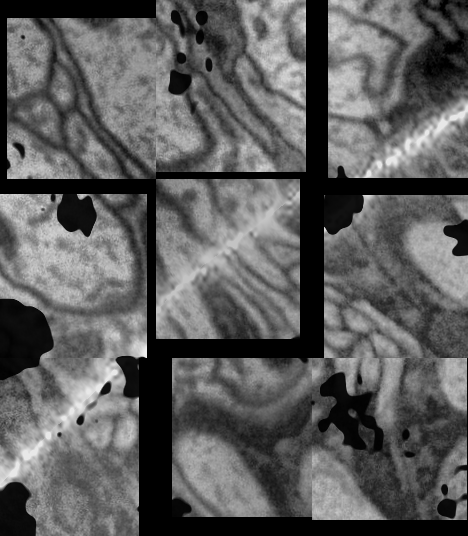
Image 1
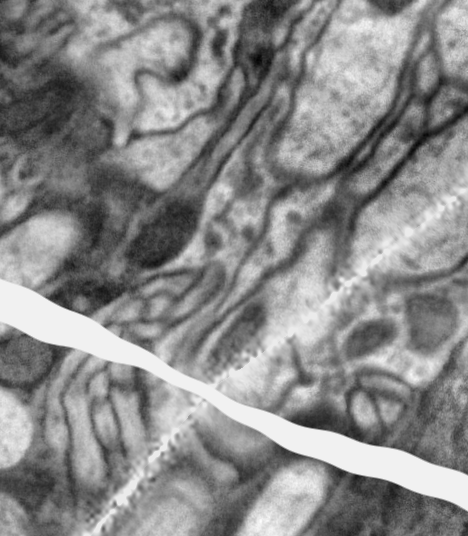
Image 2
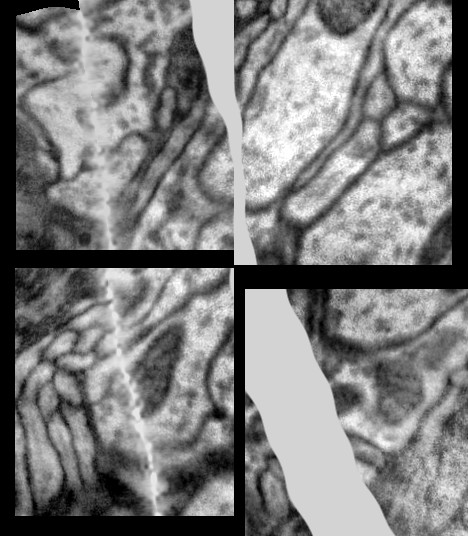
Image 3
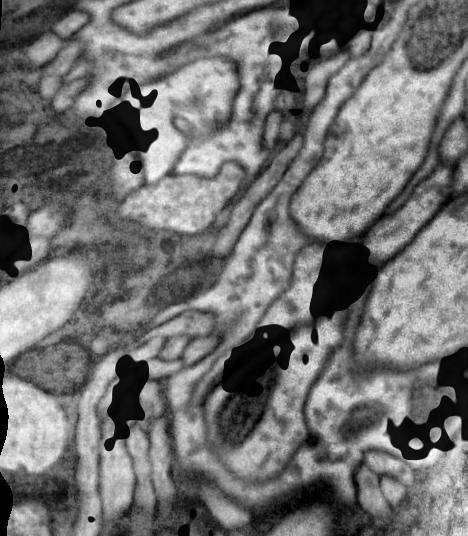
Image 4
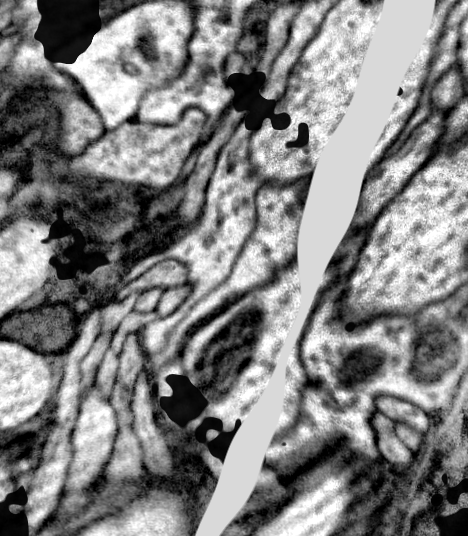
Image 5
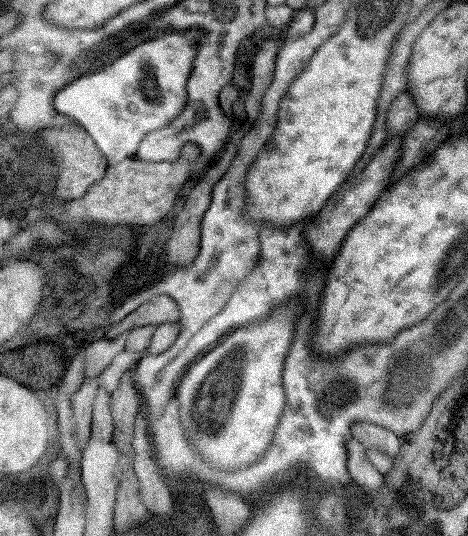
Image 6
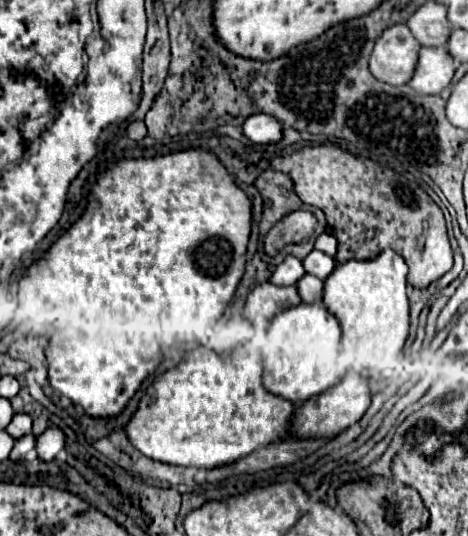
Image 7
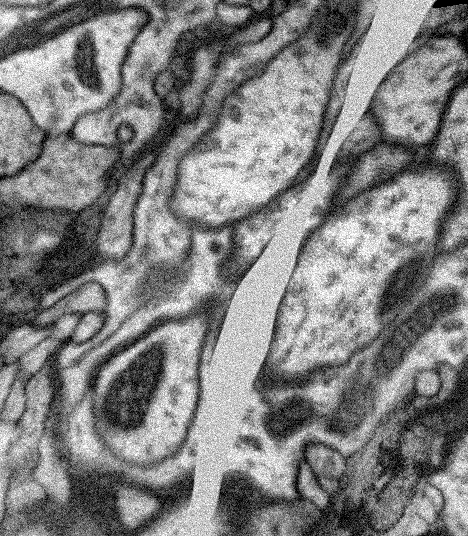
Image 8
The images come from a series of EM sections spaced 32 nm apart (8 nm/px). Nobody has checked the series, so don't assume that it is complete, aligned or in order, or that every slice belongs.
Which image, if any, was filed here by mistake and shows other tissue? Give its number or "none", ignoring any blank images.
7

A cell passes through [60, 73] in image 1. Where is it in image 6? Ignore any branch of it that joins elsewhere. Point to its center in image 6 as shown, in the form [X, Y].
[404, 112]

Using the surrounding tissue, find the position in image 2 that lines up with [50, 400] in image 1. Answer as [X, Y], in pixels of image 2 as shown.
[456, 373]

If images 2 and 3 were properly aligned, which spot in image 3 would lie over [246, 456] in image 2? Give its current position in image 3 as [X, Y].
[175, 467]

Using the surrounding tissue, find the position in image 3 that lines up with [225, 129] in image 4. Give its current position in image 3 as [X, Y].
[122, 104]

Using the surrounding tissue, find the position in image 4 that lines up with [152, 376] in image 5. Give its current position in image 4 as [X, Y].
[169, 425]

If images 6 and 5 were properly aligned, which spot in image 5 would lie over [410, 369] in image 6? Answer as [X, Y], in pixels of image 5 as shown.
[436, 345]

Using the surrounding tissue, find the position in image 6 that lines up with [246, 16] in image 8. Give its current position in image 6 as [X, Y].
[288, 15]

